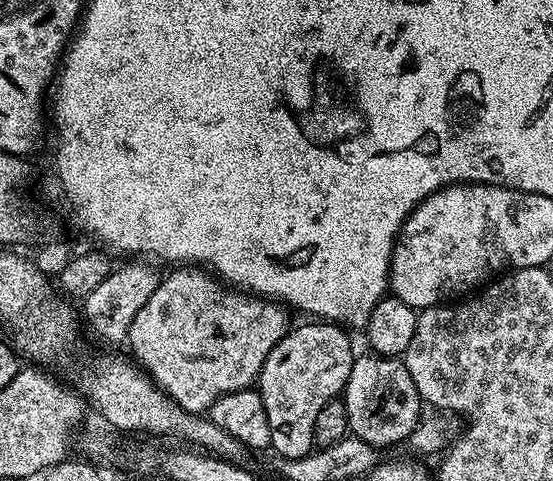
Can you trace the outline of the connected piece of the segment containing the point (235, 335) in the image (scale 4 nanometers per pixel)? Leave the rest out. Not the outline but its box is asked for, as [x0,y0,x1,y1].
[127,265,287,413]

